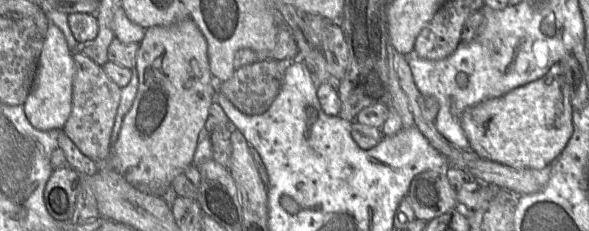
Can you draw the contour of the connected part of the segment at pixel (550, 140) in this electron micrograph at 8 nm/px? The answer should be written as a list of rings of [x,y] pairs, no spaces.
[[[554,63],[541,78],[517,87],[508,93],[468,107],[462,114],[461,125],[470,149],[481,158],[515,169],[542,169],[550,166],[562,153],[573,133],[573,110],[562,64]]]

